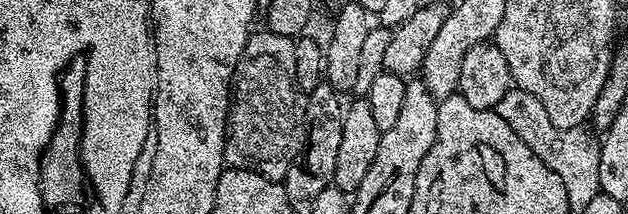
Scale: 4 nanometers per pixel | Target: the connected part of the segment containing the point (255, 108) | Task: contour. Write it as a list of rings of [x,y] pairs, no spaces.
[[[255,31],[248,36],[245,43],[245,51],[241,51],[241,59],[237,59],[231,95],[231,112],[227,114],[227,138],[223,148],[223,160],[232,169],[248,169],[254,173],[265,175],[271,181],[282,182],[285,171],[289,171],[289,167],[297,159],[297,155],[303,152],[303,145],[307,141],[307,124],[305,123],[305,111],[303,110],[305,97],[304,94],[299,92],[299,85],[295,81],[295,76],[297,75],[297,62],[293,60],[295,41],[292,38],[282,37],[270,31],[262,32],[258,33],[258,31]]]

